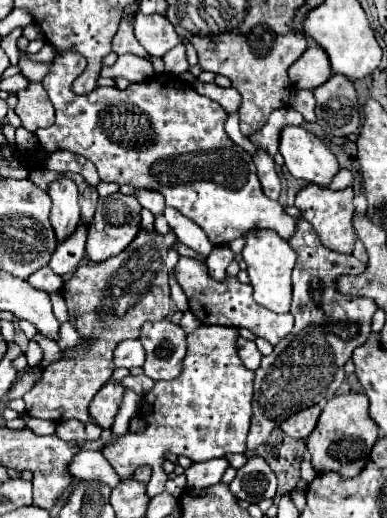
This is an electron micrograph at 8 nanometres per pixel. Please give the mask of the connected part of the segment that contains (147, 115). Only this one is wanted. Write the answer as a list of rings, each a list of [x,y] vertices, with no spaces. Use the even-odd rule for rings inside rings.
[[[58,52],[52,64],[52,70],[42,80],[55,109],[55,122],[48,128],[38,128],[38,150],[32,156],[26,156],[28,168],[42,168],[46,158],[58,150],[68,150],[72,154],[92,160],[100,180],[116,182],[120,186],[128,184],[138,190],[154,190],[166,198],[166,206],[178,210],[186,218],[194,220],[210,238],[214,246],[228,244],[240,238],[244,232],[254,228],[270,228],[288,240],[294,232],[294,218],[284,212],[284,208],[264,196],[258,172],[252,156],[236,146],[224,132],[228,114],[224,108],[206,96],[200,96],[192,86],[182,80],[160,74],[144,82],[134,82],[126,90],[118,88],[94,88],[90,94],[78,95],[72,92],[72,83],[85,69],[86,60],[76,52]]]

